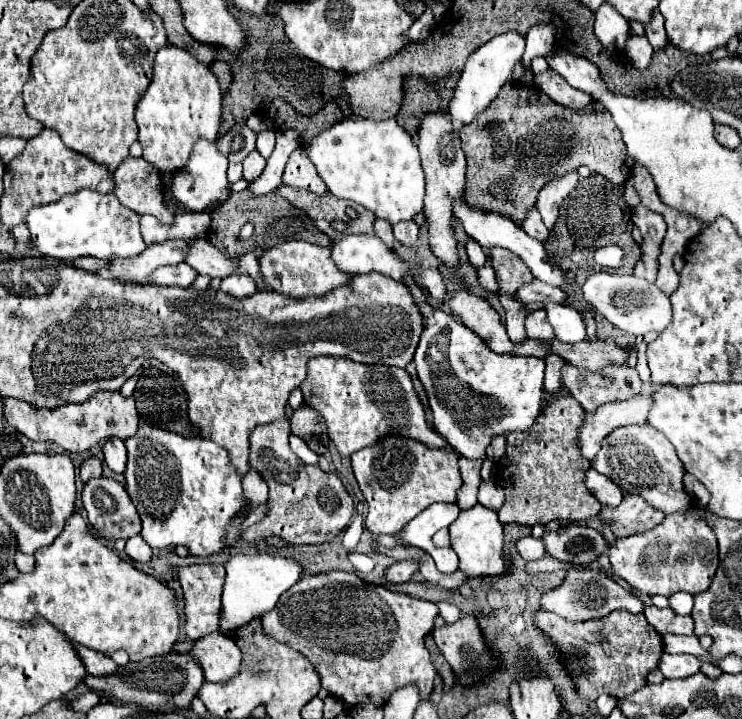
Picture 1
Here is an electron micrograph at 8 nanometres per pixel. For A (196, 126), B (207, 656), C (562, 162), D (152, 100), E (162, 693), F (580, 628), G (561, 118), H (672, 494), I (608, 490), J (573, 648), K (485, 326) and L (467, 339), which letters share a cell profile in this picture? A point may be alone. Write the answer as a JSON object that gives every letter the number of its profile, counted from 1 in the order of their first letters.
{"A":1,"B":2,"C":3,"D":1,"E":4,"F":5,"G":3,"H":6,"I":7,"J":5,"K":8,"L":9}

